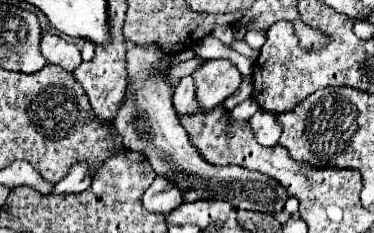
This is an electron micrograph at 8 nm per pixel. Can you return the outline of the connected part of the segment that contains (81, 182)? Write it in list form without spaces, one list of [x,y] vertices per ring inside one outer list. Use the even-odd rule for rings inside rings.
[[[77,164],[63,180],[53,184],[51,194],[71,194],[71,192],[81,192],[91,184],[91,178],[87,174],[87,166]]]

